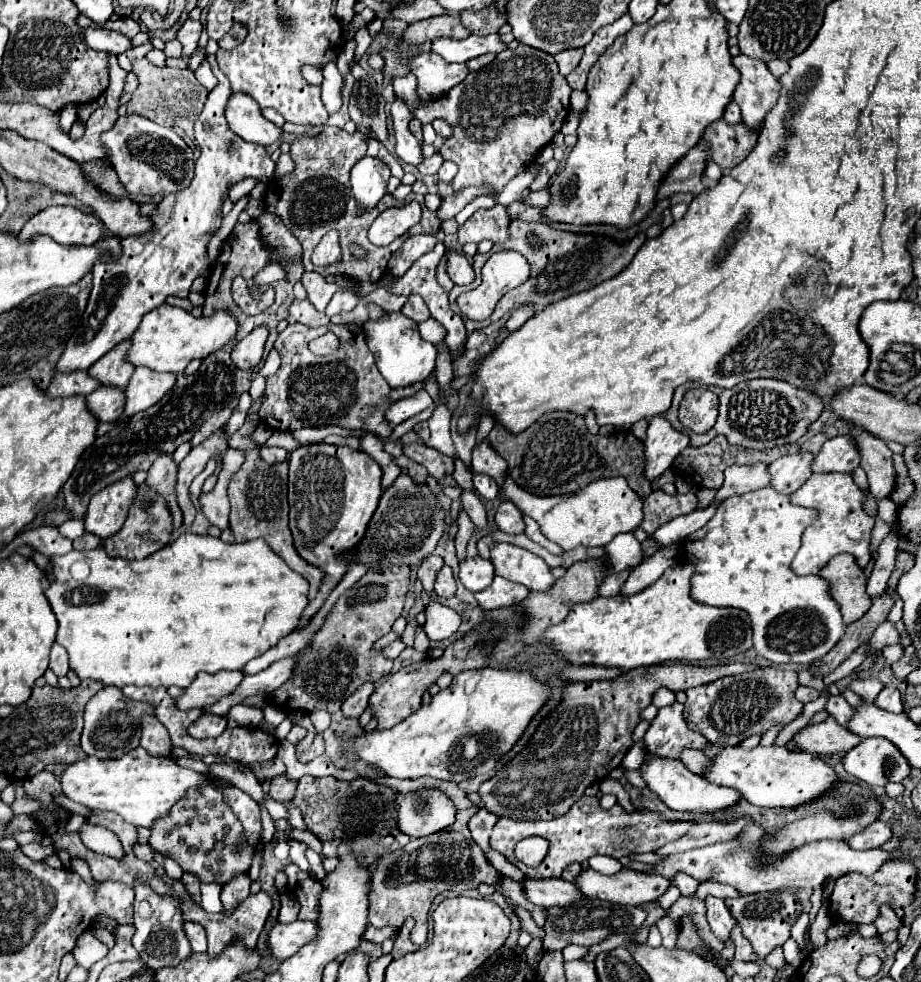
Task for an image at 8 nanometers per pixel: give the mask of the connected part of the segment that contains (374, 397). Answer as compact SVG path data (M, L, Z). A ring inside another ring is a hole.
M294 323L288 325L276 339L274 349L280 353L282 357L282 365L276 371L276 375L268 377L268 385L266 385L266 403L260 407L260 419L274 431L296 431L302 427L324 427L324 425L340 425L340 427L348 427L348 429L362 429L362 427L370 427L374 433L388 437L392 431L388 427L388 423L384 421L384 409L390 405L388 403L388 393L390 393L390 385L386 383L386 379L382 379L374 355L370 353L370 349L366 347L366 339L364 339L364 331L360 325L328 325L328 327L320 327L320 329L310 329L302 323ZM328 331L332 331L338 339L340 339L340 347L326 355L326 357L318 357L308 349L308 341L314 335L324 335Z

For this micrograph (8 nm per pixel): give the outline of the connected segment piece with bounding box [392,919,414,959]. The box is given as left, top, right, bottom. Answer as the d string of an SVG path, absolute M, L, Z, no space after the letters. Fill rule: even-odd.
M408 919L406 925L400 929L398 939L394 941L394 949L392 949L392 957L394 957L394 959L400 957L400 955L406 955L406 953L410 953L410 951L414 951L414 945L412 945L410 939L408 939L408 933L410 933L410 927L412 927L412 925L414 925L414 921Z

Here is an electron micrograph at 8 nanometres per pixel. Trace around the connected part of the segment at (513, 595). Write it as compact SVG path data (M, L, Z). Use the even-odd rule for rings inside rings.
M494 577L492 585L484 591L474 593L474 597L482 609L500 609L524 601L528 597L528 591L526 587L518 587L516 583L510 583L502 577Z

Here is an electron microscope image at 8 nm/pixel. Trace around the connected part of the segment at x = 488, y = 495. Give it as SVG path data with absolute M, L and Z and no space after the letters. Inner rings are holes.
M474 475L474 489L480 497L494 501L498 497L498 487L494 487L494 479L486 479L486 475Z

